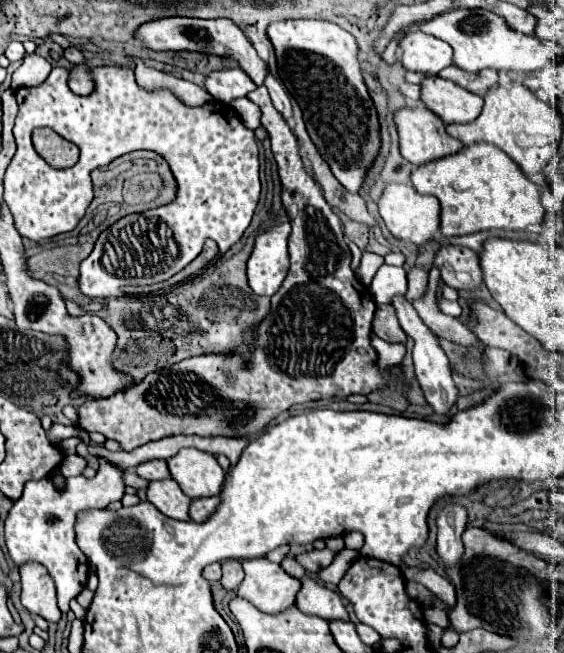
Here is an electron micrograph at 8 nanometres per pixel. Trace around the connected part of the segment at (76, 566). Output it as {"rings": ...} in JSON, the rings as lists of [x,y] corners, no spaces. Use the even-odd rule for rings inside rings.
{"rings":[[[98,457],[100,467],[94,479],[86,477],[68,477],[64,487],[58,489],[48,477],[38,481],[28,481],[24,485],[22,497],[12,505],[6,517],[6,547],[12,561],[22,567],[28,561],[42,563],[58,593],[58,607],[62,613],[70,611],[70,601],[76,599],[88,581],[88,557],[76,545],[76,519],[78,513],[88,509],[106,509],[112,501],[120,501],[126,485],[126,469],[110,463],[104,457]]]}

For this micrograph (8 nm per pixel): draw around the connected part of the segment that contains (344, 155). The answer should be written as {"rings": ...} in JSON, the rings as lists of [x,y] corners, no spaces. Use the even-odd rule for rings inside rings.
{"rings":[[[280,21],[268,27],[276,49],[278,75],[298,101],[310,139],[318,147],[334,177],[350,191],[360,193],[364,179],[380,153],[380,119],[364,83],[356,39],[326,21]]]}

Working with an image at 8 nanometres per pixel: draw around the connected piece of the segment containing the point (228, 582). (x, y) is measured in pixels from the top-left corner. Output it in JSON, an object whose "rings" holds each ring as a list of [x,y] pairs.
{"rings":[[[232,559],[232,561],[224,561],[222,563],[222,585],[230,591],[236,591],[238,585],[242,583],[244,579],[244,569],[242,569],[242,563]]]}

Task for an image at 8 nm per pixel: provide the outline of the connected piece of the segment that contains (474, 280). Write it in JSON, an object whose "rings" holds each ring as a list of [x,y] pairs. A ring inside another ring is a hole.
{"rings":[[[440,247],[434,265],[440,269],[444,283],[456,291],[476,291],[484,285],[480,259],[466,247]]]}

